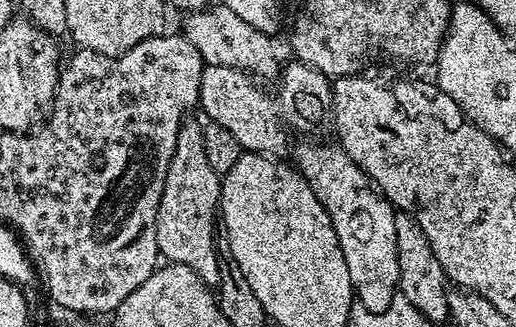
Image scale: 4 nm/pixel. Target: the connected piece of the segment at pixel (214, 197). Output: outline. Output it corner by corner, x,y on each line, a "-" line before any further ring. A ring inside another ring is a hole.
182,122
159,201
155,237
162,260
187,265
187,269
202,279
206,287
213,289
219,281
217,247
213,243
213,219
215,223
219,215
222,176
217,175
207,162
207,149
203,149
204,132
200,122

